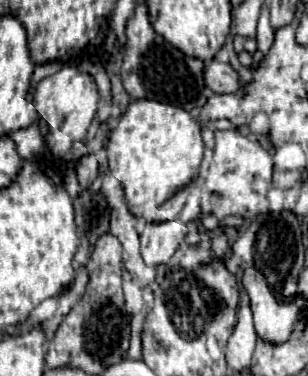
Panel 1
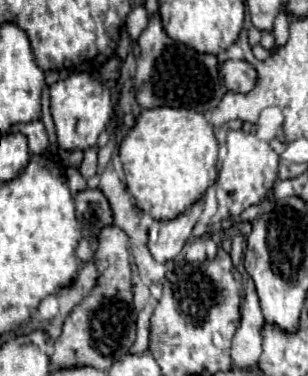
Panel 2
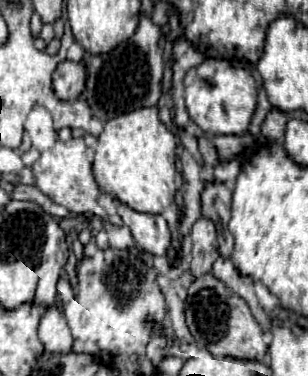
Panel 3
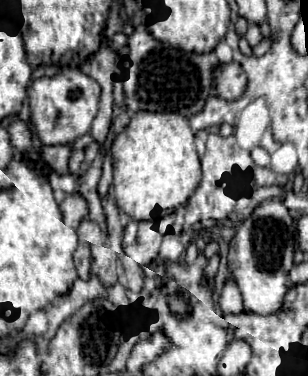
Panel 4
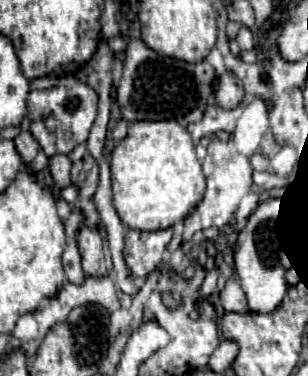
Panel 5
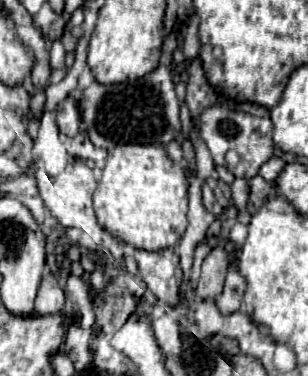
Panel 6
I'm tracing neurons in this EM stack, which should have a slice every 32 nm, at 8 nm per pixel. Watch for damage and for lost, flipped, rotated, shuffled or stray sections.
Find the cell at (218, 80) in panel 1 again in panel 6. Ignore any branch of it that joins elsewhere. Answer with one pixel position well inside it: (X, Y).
(68, 118)

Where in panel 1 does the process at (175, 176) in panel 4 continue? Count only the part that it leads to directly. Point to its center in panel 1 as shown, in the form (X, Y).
(156, 151)

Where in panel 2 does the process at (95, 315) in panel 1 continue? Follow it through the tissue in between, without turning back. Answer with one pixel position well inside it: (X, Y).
(100, 331)

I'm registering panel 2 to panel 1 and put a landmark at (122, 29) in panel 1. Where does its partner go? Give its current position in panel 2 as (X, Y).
(136, 39)

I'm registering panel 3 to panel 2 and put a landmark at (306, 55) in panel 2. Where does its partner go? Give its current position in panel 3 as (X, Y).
(9, 53)

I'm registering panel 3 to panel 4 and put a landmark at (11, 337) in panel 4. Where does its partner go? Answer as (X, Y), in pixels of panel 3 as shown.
(299, 320)

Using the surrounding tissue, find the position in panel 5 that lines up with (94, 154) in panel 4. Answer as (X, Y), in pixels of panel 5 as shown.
(93, 163)

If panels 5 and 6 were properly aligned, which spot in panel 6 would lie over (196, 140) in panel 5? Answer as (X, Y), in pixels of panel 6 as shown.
(100, 163)

